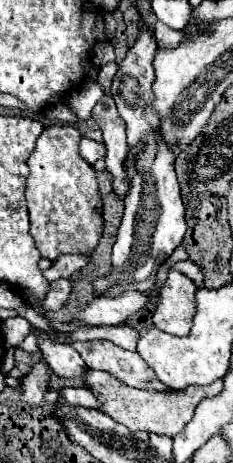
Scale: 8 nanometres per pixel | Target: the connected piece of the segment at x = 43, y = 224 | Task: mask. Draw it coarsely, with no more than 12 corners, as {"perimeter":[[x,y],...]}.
{"perimeter":[[44,128],[28,158],[30,234],[40,254],[96,248],[96,172],[80,132]]}

